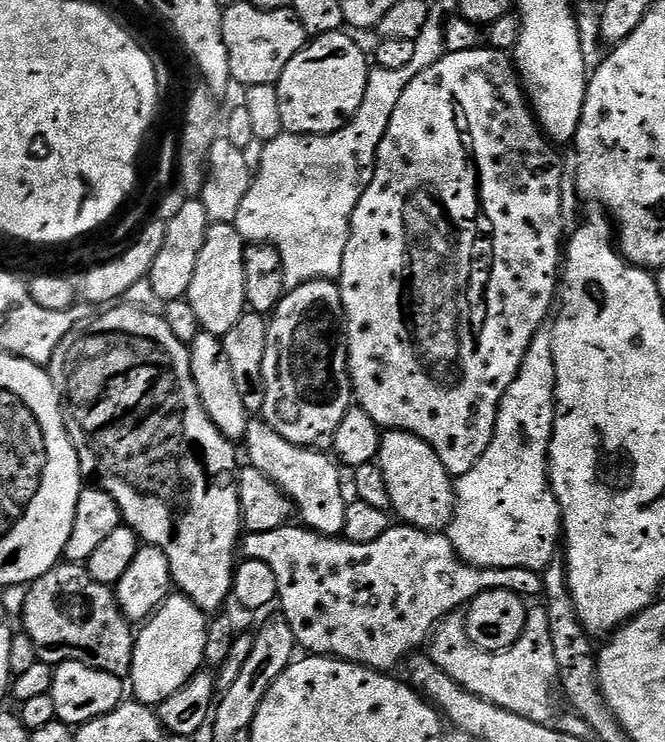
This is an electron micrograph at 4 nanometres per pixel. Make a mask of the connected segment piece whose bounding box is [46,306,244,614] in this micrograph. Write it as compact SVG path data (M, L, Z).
M112 306L101 311L104 312L101 316L100 313L93 315L91 320L75 328L70 334L66 334L66 338L62 338L61 344L58 345L58 350L54 350L54 358L46 365L46 371L52 377L57 392L60 393L60 402L64 409L64 424L68 427L68 436L72 439L72 445L78 454L81 477L95 487L109 492L114 502L118 502L118 510L123 523L136 531L137 536L145 545L162 550L162 554L166 554L170 562L173 585L183 595L188 596L190 602L194 602L194 606L198 606L204 613L216 614L223 609L220 607L232 596L232 579L236 577L238 549L242 544L242 529L244 528L236 481L237 445L226 439L218 430L218 426L214 426L214 422L210 422L210 414L206 414L202 406L198 386L192 377L192 354L189 345L178 342L178 338L174 338L174 333L170 331L170 326L166 326L163 316L155 317L154 314L148 314L142 307L116 307L120 306Z

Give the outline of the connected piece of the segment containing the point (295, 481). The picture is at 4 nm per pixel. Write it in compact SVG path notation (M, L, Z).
M263 418L249 419L248 429L242 441L243 447L248 451L247 463L251 467L262 470L262 474L266 474L266 478L270 478L292 499L295 515L298 520L300 516L299 523L303 527L311 528L314 532L321 532L323 536L339 537L343 533L349 501L344 500L344 484L340 481L341 465L327 451L324 453L320 452L324 450L303 448L300 444L286 442L286 438L282 438L282 434L278 434L278 430L271 428Z

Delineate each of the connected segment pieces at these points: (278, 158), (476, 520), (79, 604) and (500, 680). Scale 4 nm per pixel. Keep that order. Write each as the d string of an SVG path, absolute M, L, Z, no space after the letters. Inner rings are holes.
M435 5L430 14L430 18L426 20L426 27L418 34L415 42L415 52L413 61L406 67L400 70L382 70L378 67L373 67L368 74L366 94L362 98L362 106L358 106L358 110L354 114L354 118L350 123L340 128L336 132L331 132L328 136L294 136L285 134L267 141L263 145L264 148L260 152L260 165L255 165L254 175L251 177L249 192L242 199L242 204L238 207L237 218L234 221L238 234L246 242L255 242L257 244L271 244L272 247L278 250L278 254L282 258L282 266L284 267L284 286L285 289L297 288L311 280L331 280L335 281L339 277L342 270L342 258L346 254L346 242L348 241L348 229L352 227L352 215L358 206L358 202L362 198L362 194L370 186L370 182L374 178L374 170L376 169L376 151L382 142L382 138L386 134L386 130L390 126L390 118L394 118L394 108L398 106L398 101L402 96L402 91L422 72L438 62L446 53L444 51L444 22L446 19L446 11L443 8Z
M542 330L534 338L534 342L530 342L530 346L526 350L526 358L522 358L522 366L518 370L514 382L510 382L510 390L506 390L506 394L500 400L500 409L498 410L498 418L490 446L484 451L482 458L478 458L478 462L474 462L474 466L455 481L456 509L452 515L452 522L446 529L446 534L452 539L452 545L456 553L460 555L460 559L466 563L472 564L476 568L525 568L526 570L543 573L544 569L557 559L556 543L561 543L562 540L562 517L560 515L560 504L556 501L556 496L552 492L552 485L548 479L548 447L552 441L552 427L555 421L556 371L554 370L554 346L552 345L551 331Z
M61 562L42 578L33 580L28 585L22 623L41 664L82 662L121 678L131 673L136 645L133 625L120 609L115 591L102 582L94 582L84 564Z
M529 607L522 634L504 652L487 652L474 646L464 617L465 613L457 610L448 613L436 625L430 637L432 661L470 694L494 702L494 706L502 706L502 710L510 710L536 724L548 724L556 708L552 699L556 692L558 696L558 658L554 658L547 607Z

